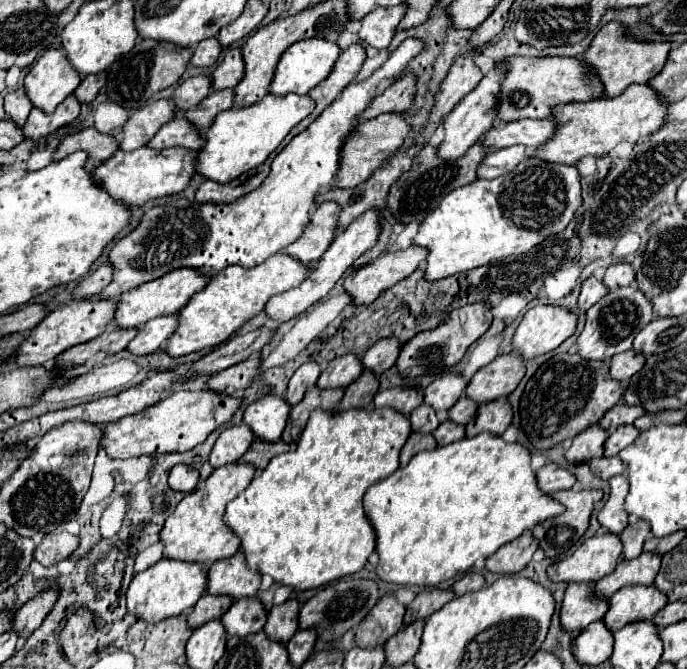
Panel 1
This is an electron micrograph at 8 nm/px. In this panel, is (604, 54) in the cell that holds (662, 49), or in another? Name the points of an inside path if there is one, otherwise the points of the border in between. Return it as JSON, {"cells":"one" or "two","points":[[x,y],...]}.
{"cells":"one","points":[[633,52]]}

